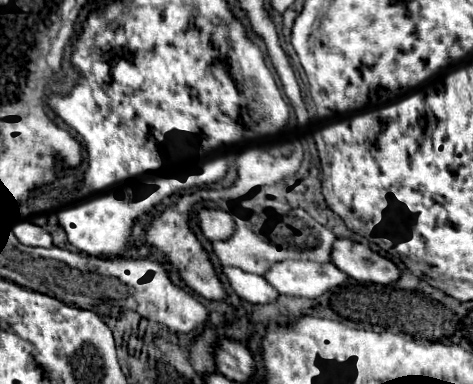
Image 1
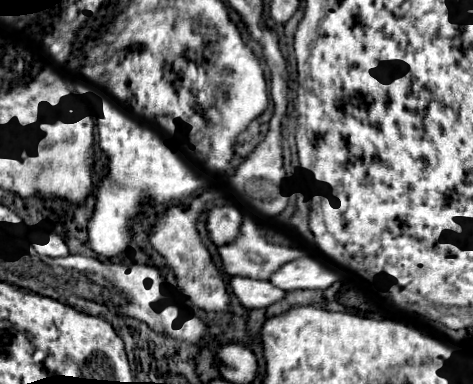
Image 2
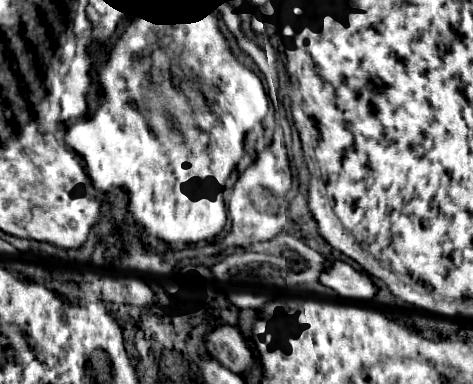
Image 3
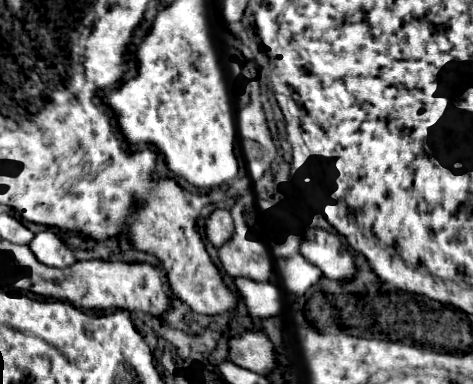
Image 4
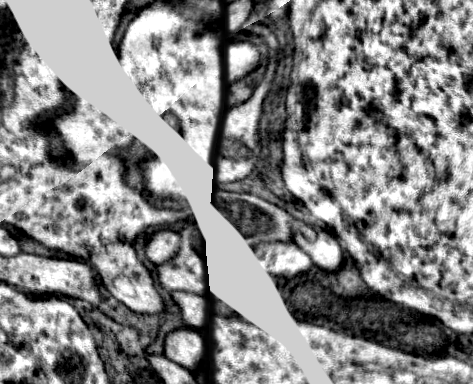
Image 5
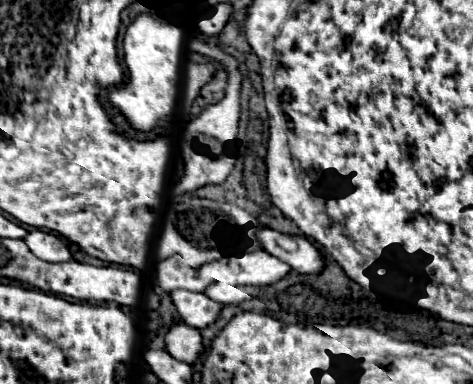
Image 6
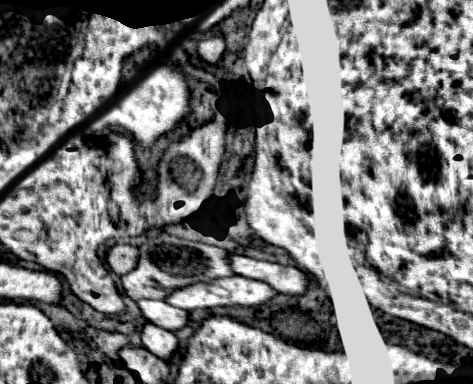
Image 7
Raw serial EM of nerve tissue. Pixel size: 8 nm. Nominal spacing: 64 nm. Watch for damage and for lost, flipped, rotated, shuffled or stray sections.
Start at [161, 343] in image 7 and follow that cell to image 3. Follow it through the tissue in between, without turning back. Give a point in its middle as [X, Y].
[225, 343]

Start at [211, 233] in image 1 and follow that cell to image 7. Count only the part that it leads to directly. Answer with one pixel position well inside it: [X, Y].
[121, 258]

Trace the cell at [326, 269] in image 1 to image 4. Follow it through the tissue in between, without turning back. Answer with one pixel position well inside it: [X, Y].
[296, 275]

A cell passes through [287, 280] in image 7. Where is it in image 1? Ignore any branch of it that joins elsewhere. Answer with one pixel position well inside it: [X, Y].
[365, 265]

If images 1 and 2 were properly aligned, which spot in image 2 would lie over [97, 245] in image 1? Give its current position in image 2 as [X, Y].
[117, 253]

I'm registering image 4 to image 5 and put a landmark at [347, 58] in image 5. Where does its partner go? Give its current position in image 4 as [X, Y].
[323, 58]

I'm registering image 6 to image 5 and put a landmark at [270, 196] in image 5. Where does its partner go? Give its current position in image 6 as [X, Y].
[256, 204]

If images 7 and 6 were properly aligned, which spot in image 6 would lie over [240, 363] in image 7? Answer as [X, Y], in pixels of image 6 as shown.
[255, 356]

